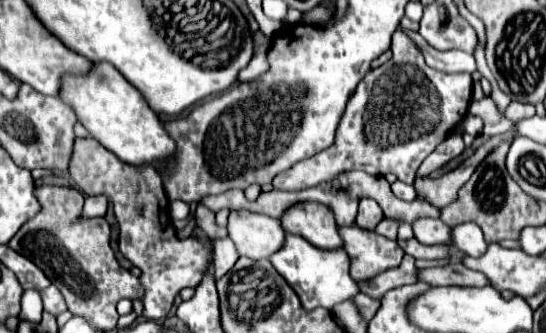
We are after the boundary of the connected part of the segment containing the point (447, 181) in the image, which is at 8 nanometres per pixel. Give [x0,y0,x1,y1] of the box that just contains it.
[413,133,513,209]

